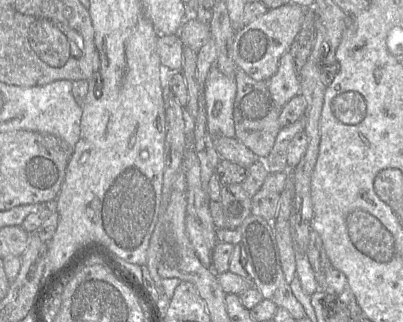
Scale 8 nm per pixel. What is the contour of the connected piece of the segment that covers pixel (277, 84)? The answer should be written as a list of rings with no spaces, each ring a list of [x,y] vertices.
[[[286,52],[280,58],[276,73],[266,83],[273,100],[280,108],[300,94],[300,79],[290,52]]]

